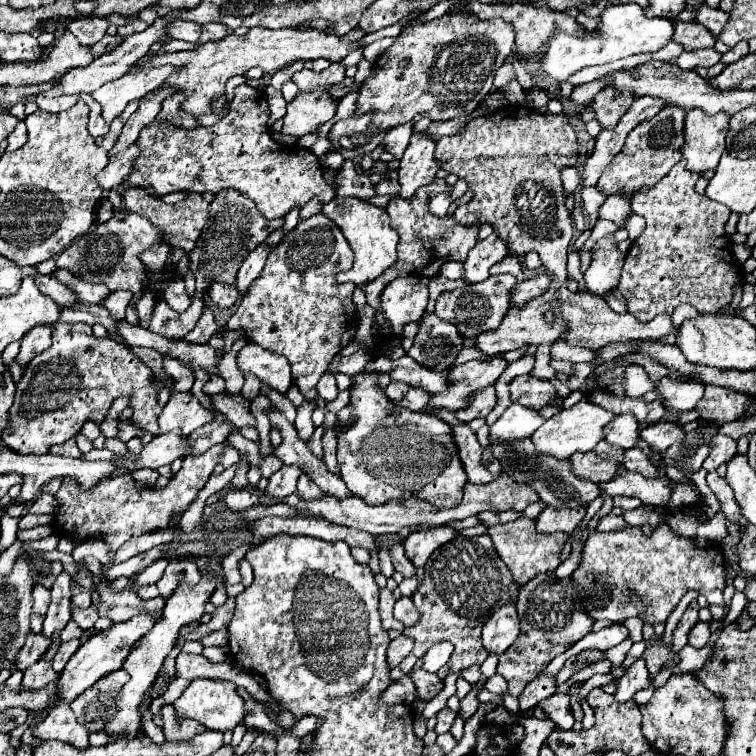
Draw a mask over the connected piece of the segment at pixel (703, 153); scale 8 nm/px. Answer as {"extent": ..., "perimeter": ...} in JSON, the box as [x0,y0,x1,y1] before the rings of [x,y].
{"extent":[682,109,730,173],"perimeter":[[[690,109],[684,119],[684,145],[682,155],[688,161],[688,169],[704,173],[716,169],[722,153],[726,151],[730,115],[706,115],[700,109]]]}

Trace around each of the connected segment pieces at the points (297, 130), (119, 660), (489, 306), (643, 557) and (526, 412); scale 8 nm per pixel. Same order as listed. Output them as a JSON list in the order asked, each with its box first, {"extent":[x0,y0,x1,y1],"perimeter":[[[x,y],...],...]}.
[{"extent":[284,87,338,137],"perimeter":[[[316,87],[312,91],[300,91],[290,103],[284,115],[284,135],[302,137],[312,133],[328,119],[336,115],[338,101],[330,95],[330,87]]]},{"extent":[58,613,156,703],"perimeter":[[[142,613],[142,615],[136,615],[124,623],[116,623],[112,625],[108,631],[102,631],[102,633],[96,633],[92,635],[78,651],[76,655],[68,661],[66,669],[62,671],[60,679],[58,679],[58,701],[64,701],[64,703],[72,703],[80,693],[84,693],[88,687],[92,687],[100,677],[112,673],[112,671],[118,671],[122,669],[130,649],[134,647],[134,643],[138,639],[142,639],[150,627],[154,627],[156,623],[156,617],[150,615],[150,613]]]},{"extent":[434,275,516,339],"perimeter":[[[492,275],[482,283],[474,283],[474,285],[462,287],[462,289],[454,289],[450,293],[442,293],[436,299],[434,313],[440,319],[454,323],[462,337],[476,339],[476,335],[480,335],[482,331],[498,329],[500,321],[504,319],[506,311],[510,309],[510,293],[512,293],[514,285],[516,285],[516,277],[512,277],[512,275]]]},{"extent":[572,523,726,623],"perimeter":[[[660,523],[650,537],[646,537],[640,527],[626,525],[620,531],[610,531],[610,533],[590,533],[584,553],[582,553],[582,563],[574,571],[572,581],[574,585],[584,591],[584,607],[586,613],[592,619],[608,619],[608,621],[624,621],[628,617],[640,617],[648,623],[664,623],[682,595],[686,591],[698,591],[704,593],[708,599],[708,605],[726,605],[722,591],[724,591],[724,551],[722,545],[712,543],[708,539],[700,537],[680,537],[676,535],[666,523]]]},{"extent":[490,403,544,445],"perimeter":[[[512,403],[502,413],[502,417],[492,425],[490,443],[494,445],[496,441],[512,441],[512,439],[530,437],[542,423],[544,423],[544,417],[540,415],[540,411]]]}]

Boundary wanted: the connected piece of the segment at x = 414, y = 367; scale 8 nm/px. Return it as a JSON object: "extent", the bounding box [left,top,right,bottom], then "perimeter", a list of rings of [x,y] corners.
{"extent":[390,355,448,393],"perimeter":[[[408,355],[392,361],[392,369],[390,369],[392,381],[404,381],[410,387],[424,389],[426,393],[440,393],[442,389],[446,389],[448,387],[446,377],[448,377],[448,371],[440,373],[440,371],[426,369],[418,365],[414,359],[410,359]]]}

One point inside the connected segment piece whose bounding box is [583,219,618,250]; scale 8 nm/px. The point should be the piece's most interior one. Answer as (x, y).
(603, 227)

